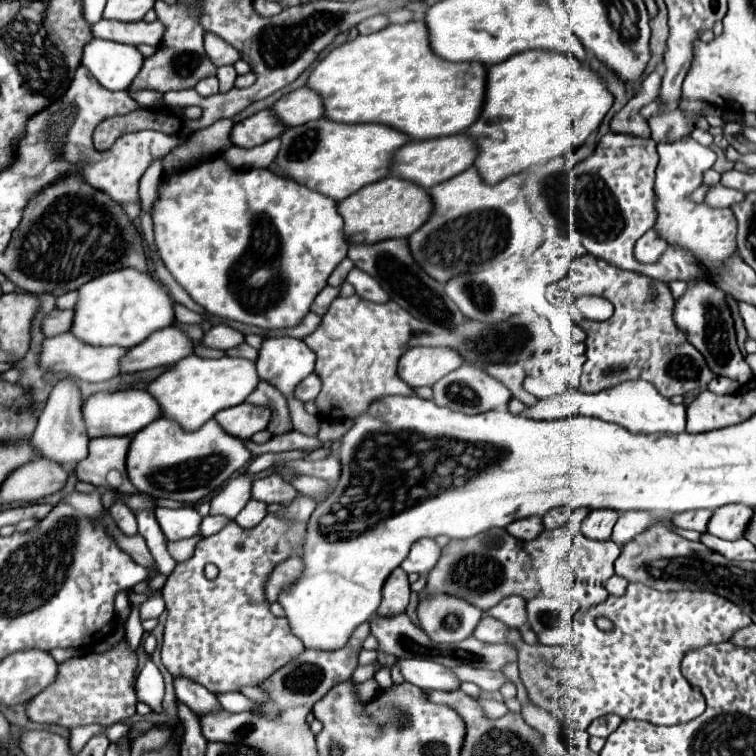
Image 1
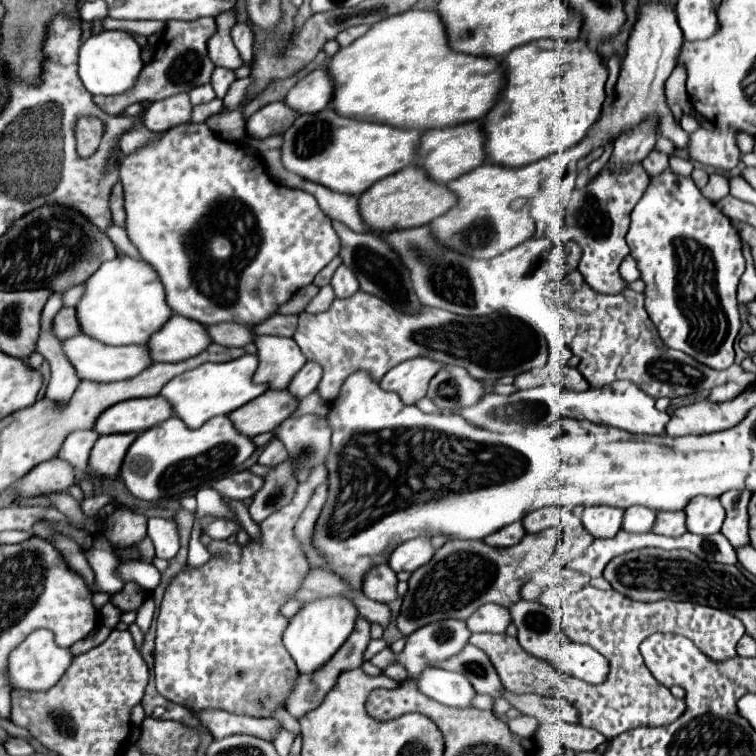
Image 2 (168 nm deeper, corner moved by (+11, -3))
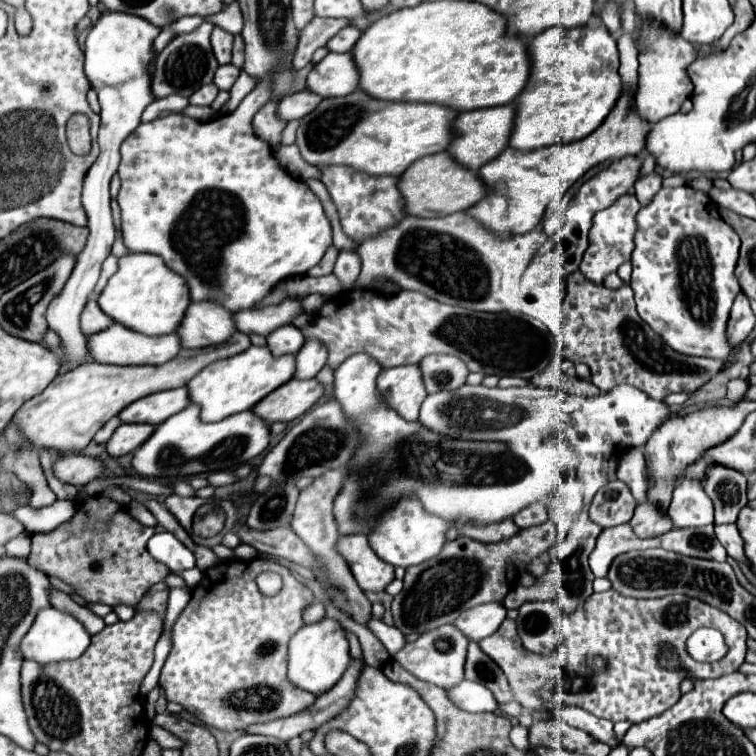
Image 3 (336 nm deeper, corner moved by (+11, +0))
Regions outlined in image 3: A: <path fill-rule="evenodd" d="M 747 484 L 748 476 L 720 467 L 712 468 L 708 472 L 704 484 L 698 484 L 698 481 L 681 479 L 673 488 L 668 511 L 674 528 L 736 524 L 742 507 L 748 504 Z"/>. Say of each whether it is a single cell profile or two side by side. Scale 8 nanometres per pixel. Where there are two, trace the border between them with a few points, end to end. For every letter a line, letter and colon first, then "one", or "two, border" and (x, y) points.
A: two, border (702, 484), (701, 486), (712, 501), (714, 523)

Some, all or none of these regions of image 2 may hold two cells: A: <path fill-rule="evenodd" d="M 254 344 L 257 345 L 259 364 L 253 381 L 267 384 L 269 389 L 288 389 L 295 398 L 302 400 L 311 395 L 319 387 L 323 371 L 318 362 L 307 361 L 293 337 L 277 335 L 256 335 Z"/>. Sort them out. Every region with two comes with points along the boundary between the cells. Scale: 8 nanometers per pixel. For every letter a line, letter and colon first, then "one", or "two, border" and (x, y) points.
A: two, border (307, 361), (290, 378), (286, 386), (287, 388)

